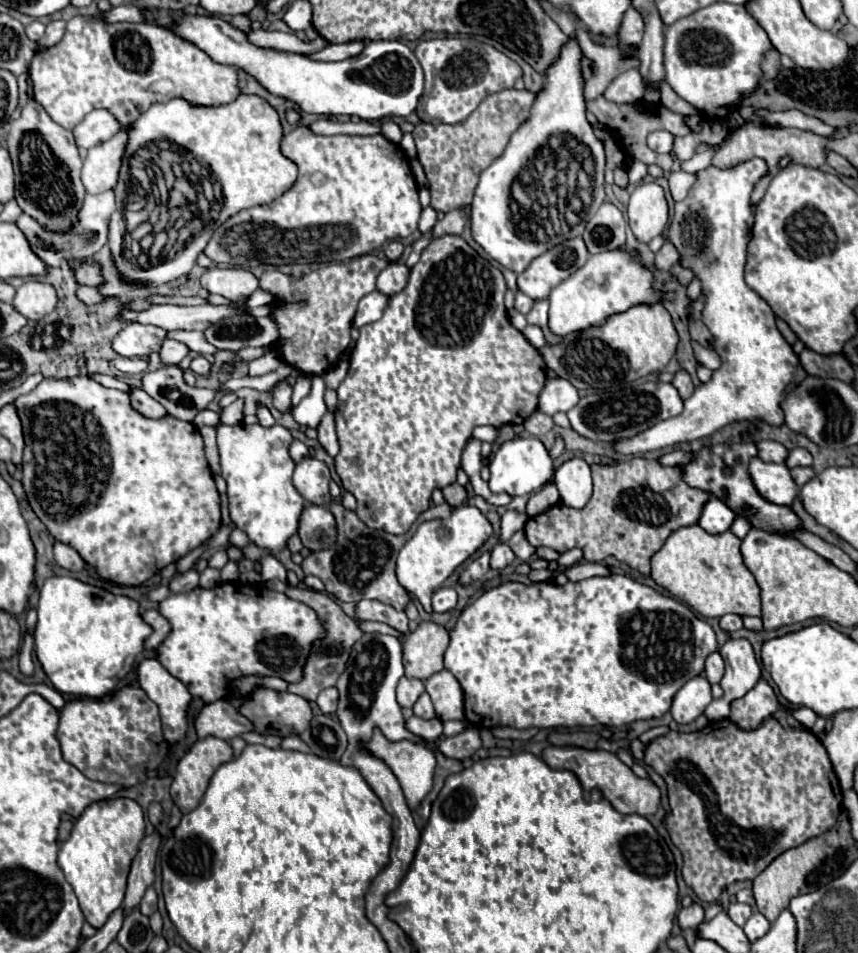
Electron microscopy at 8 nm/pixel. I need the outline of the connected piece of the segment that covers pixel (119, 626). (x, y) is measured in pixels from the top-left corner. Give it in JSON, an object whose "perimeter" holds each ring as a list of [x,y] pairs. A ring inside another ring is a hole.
{"perimeter":[[[49,577],[41,591],[37,603],[37,625],[35,625],[35,655],[53,683],[53,687],[61,693],[83,695],[83,697],[103,697],[113,691],[119,681],[125,679],[129,669],[133,667],[137,655],[143,651],[143,641],[151,635],[151,627],[141,619],[137,601],[113,595],[105,589],[81,583],[73,577]]]}

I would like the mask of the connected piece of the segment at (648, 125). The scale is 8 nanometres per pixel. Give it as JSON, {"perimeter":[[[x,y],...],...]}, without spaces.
{"perimeter":[[[601,95],[601,97],[597,97],[595,101],[587,103],[587,109],[589,109],[591,113],[595,113],[595,117],[599,119],[599,123],[603,123],[613,135],[617,135],[617,137],[623,141],[623,145],[625,145],[625,149],[631,153],[631,157],[643,161],[645,165],[651,165],[651,163],[661,165],[655,157],[647,157],[645,137],[647,137],[651,131],[665,129],[665,131],[671,131],[671,133],[675,133],[675,135],[687,135],[687,133],[689,133],[689,127],[681,121],[681,115],[671,113],[671,111],[665,109],[665,107],[659,107],[657,113],[649,113],[649,111],[637,107],[637,105],[617,105],[617,103],[609,103],[609,101],[605,101],[603,95]]]}

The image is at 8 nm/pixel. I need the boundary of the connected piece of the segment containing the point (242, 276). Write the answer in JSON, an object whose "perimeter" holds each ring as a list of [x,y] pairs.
{"perimeter":[[[211,267],[201,275],[201,285],[209,293],[239,299],[251,295],[259,287],[259,279],[241,267]]]}

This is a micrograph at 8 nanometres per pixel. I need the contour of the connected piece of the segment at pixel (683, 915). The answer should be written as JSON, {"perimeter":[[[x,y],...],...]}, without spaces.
{"perimeter":[[[693,903],[689,907],[681,907],[681,911],[677,915],[681,929],[695,929],[703,919],[705,919],[705,911],[699,903]]]}

